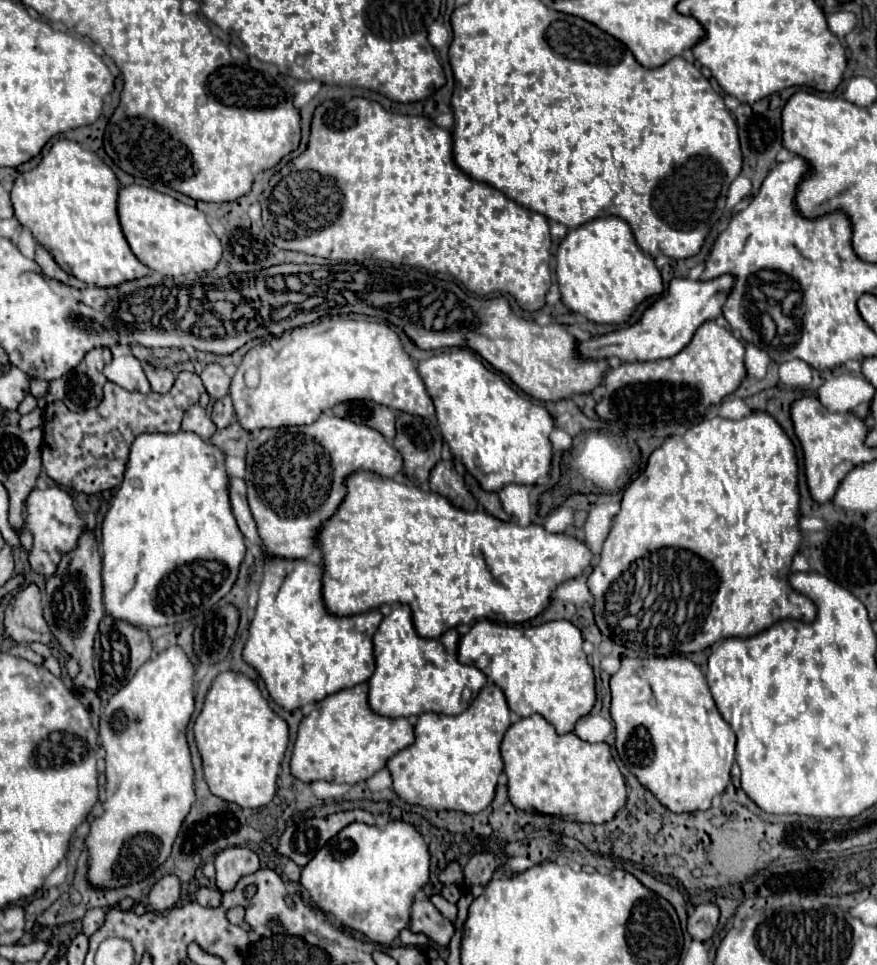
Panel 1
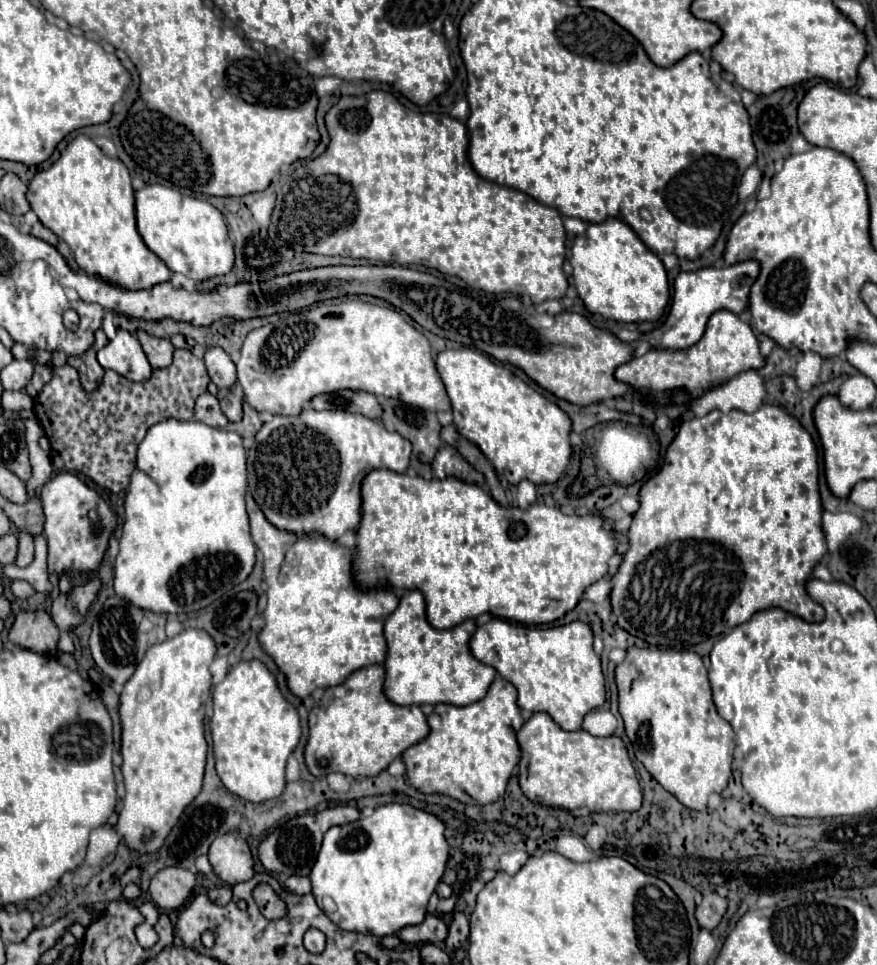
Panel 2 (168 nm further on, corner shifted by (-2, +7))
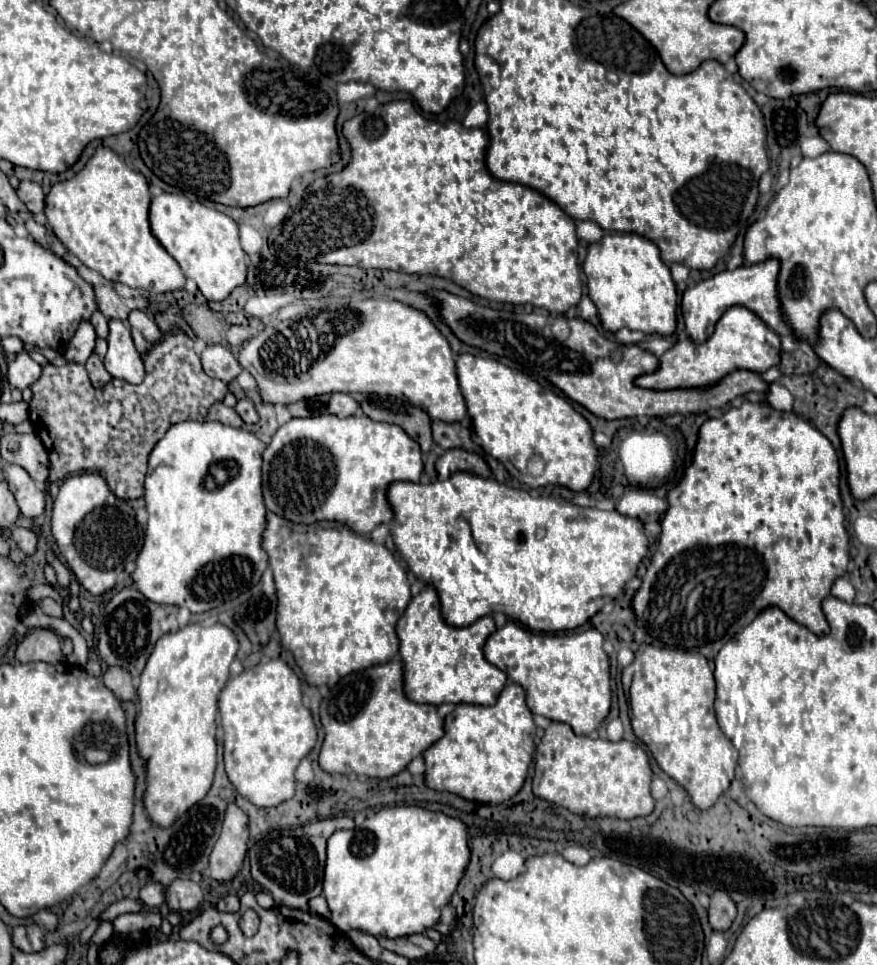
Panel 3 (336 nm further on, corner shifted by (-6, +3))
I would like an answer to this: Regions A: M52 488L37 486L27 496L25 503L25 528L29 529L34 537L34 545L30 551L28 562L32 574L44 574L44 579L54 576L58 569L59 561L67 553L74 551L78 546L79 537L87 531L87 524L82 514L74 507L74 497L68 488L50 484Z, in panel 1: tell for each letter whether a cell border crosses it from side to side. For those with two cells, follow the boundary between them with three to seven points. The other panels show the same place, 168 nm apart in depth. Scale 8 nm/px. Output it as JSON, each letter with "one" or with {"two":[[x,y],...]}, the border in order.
{"A":"one"}

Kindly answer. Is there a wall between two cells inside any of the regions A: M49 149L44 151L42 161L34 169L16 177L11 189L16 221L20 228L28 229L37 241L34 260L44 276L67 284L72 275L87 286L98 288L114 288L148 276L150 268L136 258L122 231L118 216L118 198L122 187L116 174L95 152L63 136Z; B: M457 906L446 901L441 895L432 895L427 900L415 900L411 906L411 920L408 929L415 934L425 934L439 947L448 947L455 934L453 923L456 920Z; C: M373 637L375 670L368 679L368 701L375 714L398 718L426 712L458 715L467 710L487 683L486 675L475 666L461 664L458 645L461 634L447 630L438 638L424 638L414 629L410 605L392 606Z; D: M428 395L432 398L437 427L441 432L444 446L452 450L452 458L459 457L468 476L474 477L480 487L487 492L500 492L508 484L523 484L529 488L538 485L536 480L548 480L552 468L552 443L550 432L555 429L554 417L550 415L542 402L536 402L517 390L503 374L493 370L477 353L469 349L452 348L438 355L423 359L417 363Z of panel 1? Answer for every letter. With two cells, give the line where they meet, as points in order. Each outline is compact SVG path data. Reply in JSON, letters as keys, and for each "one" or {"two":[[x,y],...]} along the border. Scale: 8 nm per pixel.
{"A":{"two":[[37,243],[39,242],[43,245],[53,256],[53,259],[69,275]]},"B":{"two":[[430,898],[435,907],[452,923]]},"C":"one","D":"one"}

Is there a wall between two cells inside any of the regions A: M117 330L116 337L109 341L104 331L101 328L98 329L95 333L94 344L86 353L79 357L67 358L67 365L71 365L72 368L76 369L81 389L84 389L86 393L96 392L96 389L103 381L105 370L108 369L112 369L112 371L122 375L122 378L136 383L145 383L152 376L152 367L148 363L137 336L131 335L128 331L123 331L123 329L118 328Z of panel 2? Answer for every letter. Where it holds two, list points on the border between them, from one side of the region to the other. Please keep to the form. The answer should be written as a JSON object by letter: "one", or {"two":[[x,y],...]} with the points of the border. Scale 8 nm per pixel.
{"A":{"two":[[109,342],[96,354],[97,360],[104,370]]}}

